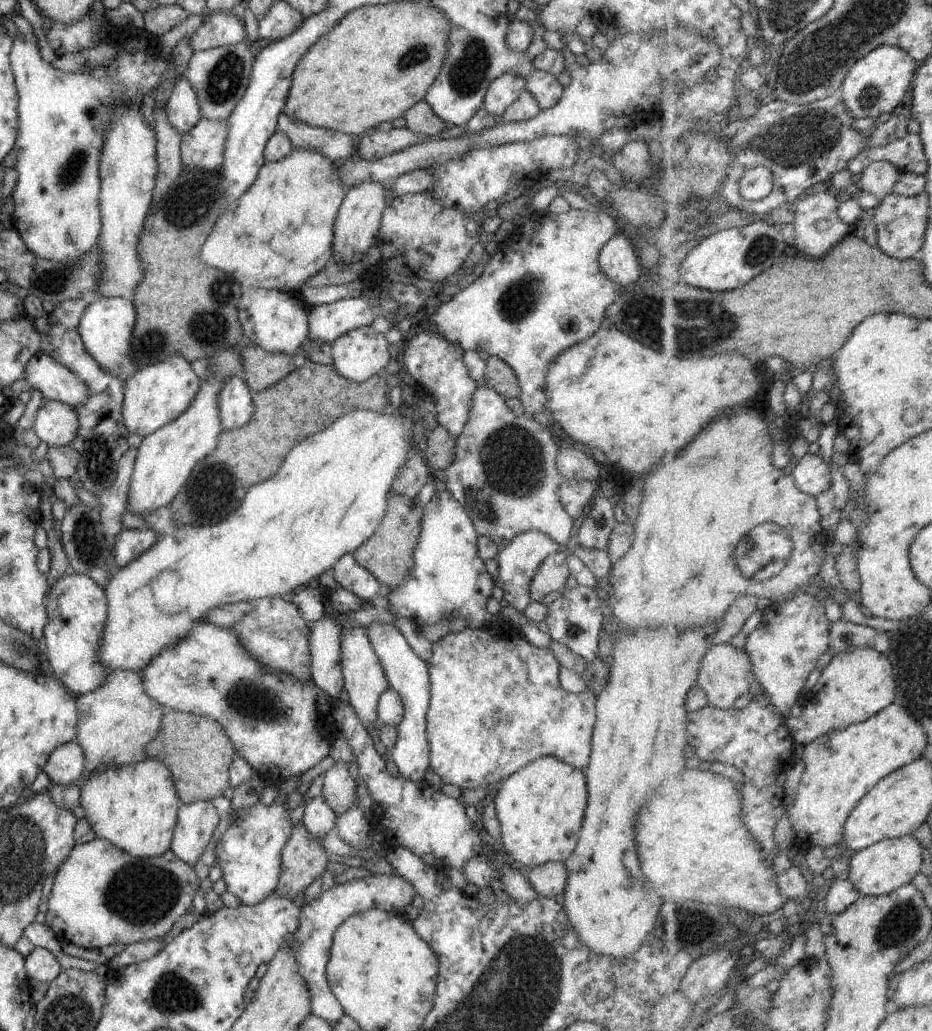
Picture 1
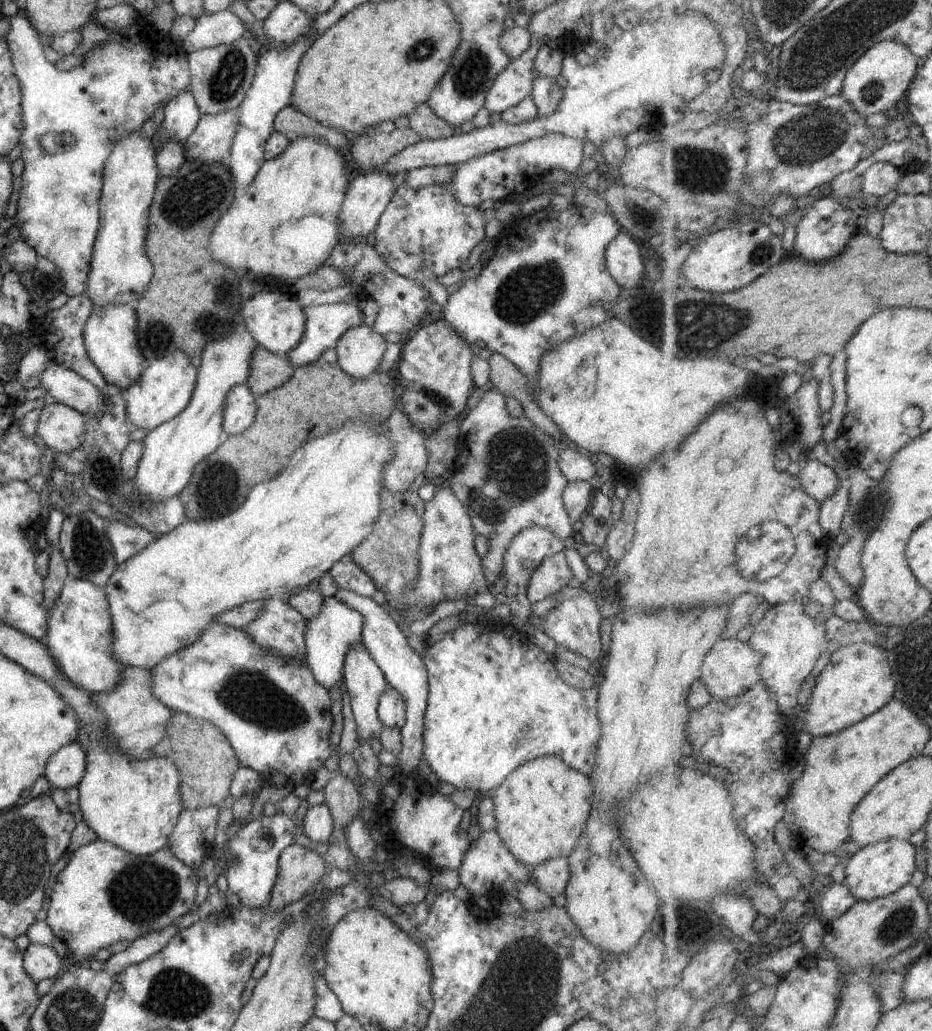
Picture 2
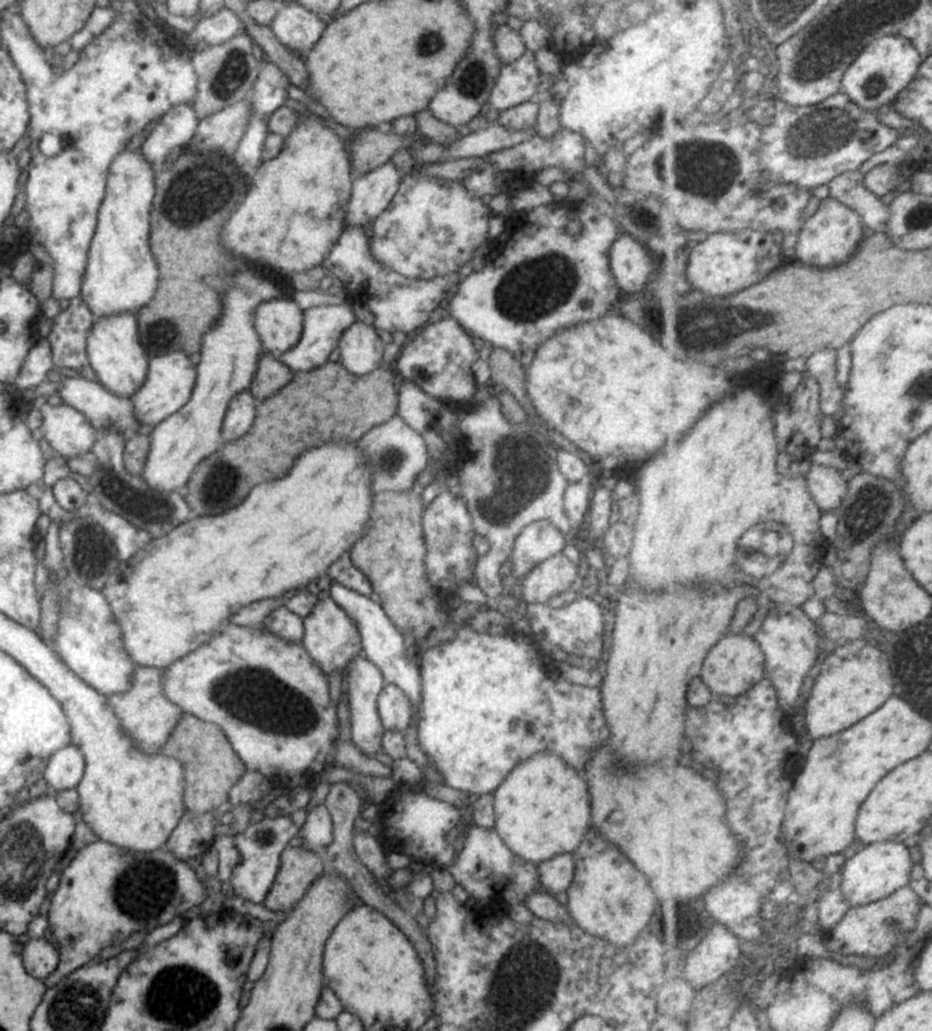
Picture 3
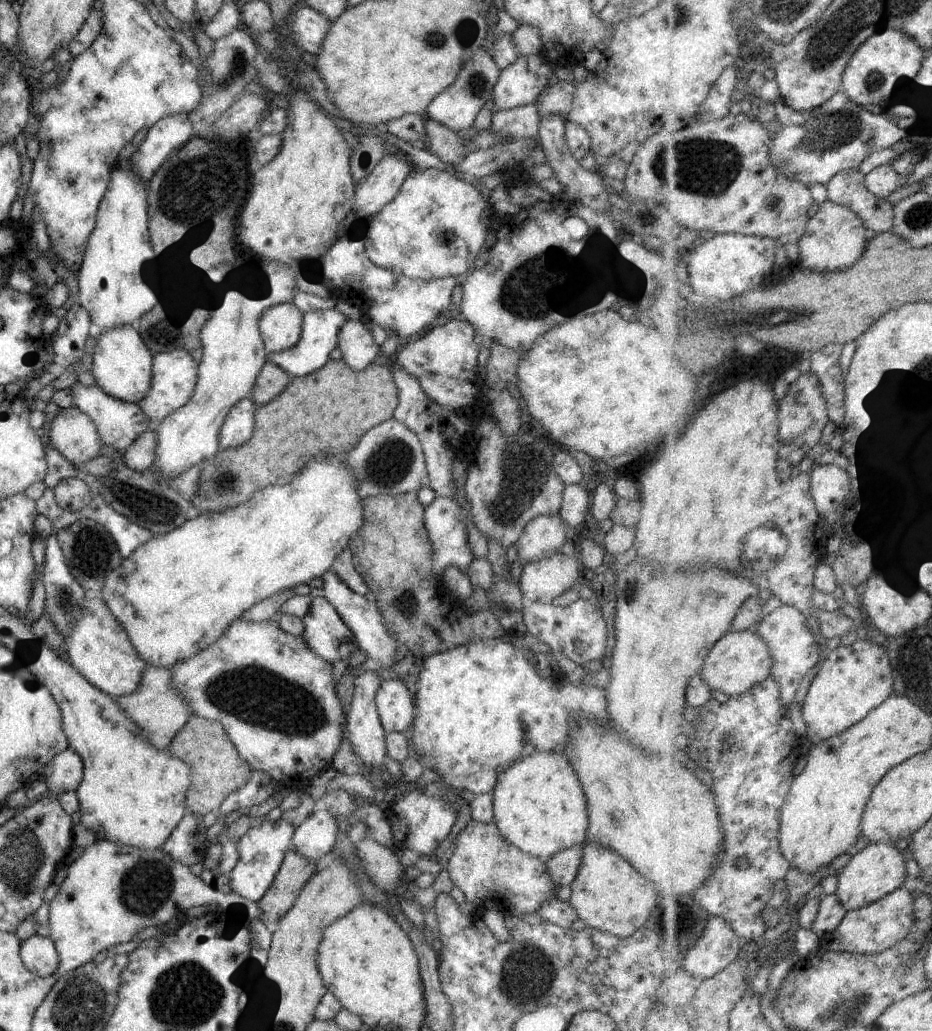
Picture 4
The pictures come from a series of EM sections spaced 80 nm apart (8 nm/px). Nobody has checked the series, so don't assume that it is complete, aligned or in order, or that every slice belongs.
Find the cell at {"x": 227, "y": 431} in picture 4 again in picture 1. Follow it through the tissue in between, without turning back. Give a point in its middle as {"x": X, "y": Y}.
{"x": 235, "y": 404}

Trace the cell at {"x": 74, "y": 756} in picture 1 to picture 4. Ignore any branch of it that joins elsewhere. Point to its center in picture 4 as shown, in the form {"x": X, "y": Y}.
{"x": 63, "y": 774}

